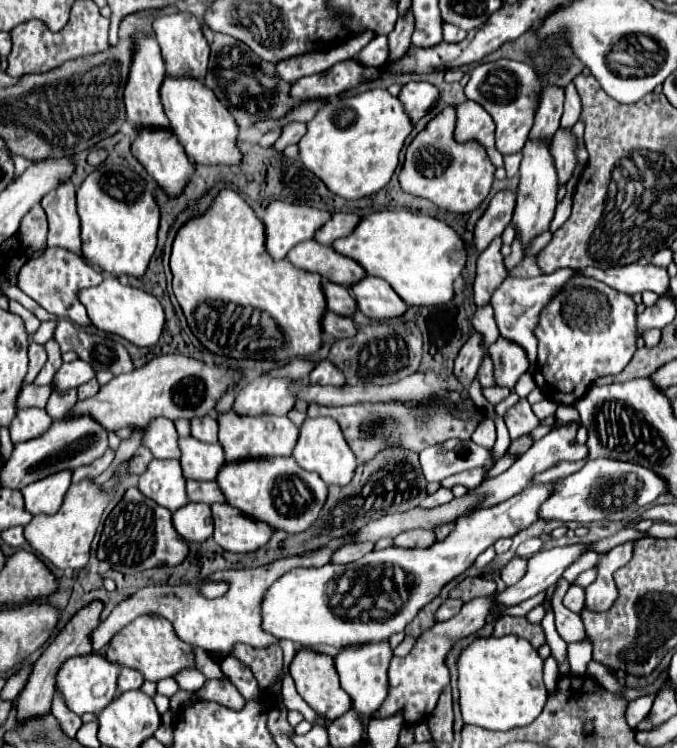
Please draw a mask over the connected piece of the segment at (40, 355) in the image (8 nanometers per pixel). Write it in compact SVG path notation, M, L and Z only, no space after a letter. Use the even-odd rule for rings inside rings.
M32 342L30 344L30 368L28 368L28 374L26 374L26 384L32 384L36 374L42 370L42 366L46 364L48 360L48 354L46 354L46 348L42 344L36 344Z

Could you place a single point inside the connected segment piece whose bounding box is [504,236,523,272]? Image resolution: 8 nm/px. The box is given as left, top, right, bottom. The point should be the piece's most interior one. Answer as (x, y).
(516, 256)

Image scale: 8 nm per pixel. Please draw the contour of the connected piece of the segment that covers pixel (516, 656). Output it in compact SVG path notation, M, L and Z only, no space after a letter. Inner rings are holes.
M478 638L458 658L460 708L466 724L486 730L512 730L532 724L546 700L548 692L542 684L542 664L538 650L526 638Z

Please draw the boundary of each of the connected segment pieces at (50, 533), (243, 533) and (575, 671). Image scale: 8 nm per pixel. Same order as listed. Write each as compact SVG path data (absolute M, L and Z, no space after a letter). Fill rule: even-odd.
M90 480L72 484L70 490L66 492L62 508L54 516L34 516L32 522L24 528L24 538L38 554L50 560L56 568L60 570L84 568L88 564L90 544L100 524L100 516L108 506L108 502L112 500L112 496L114 496L114 490L104 492L102 486L96 486Z
M226 502L212 504L212 516L214 540L230 552L254 552L262 548L274 532L266 522L254 520Z
M590 640L568 644L568 660L572 666L572 676L582 676L586 672L586 664L592 660L592 644Z

